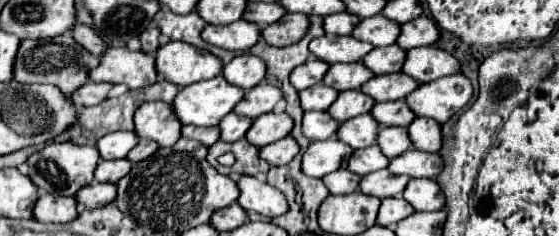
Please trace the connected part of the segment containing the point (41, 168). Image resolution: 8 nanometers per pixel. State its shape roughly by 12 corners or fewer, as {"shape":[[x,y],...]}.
{"shape":[[50,141],[26,165],[38,193],[74,195],[100,161],[96,147]]}

